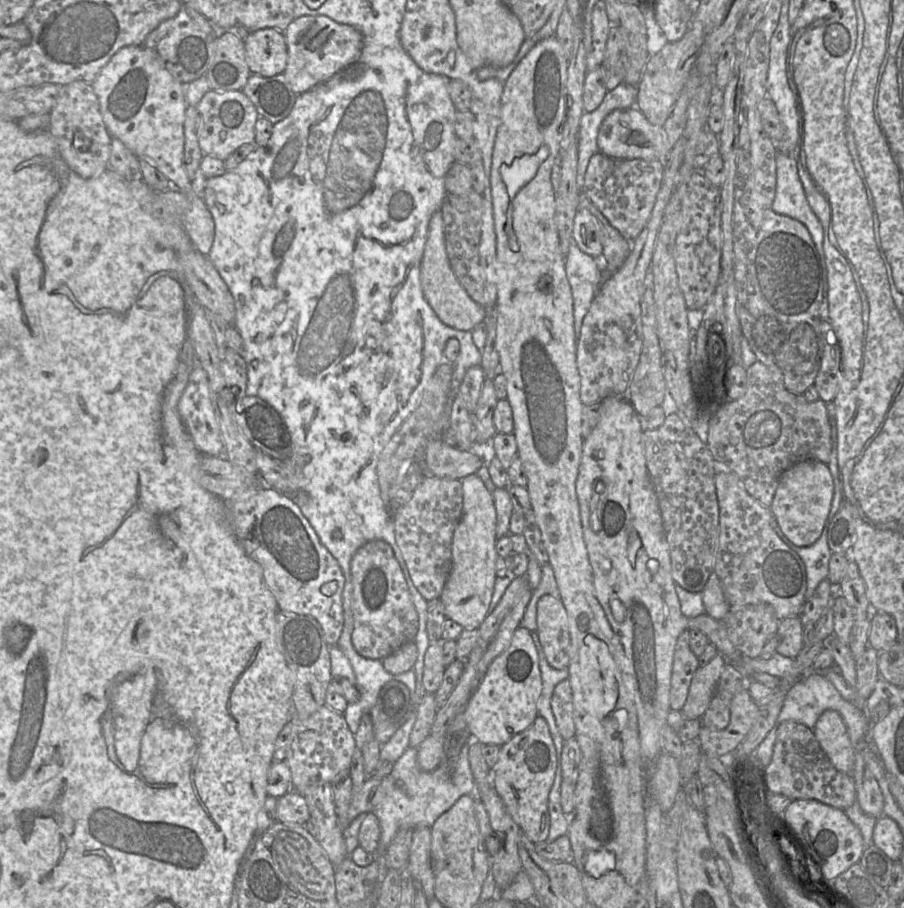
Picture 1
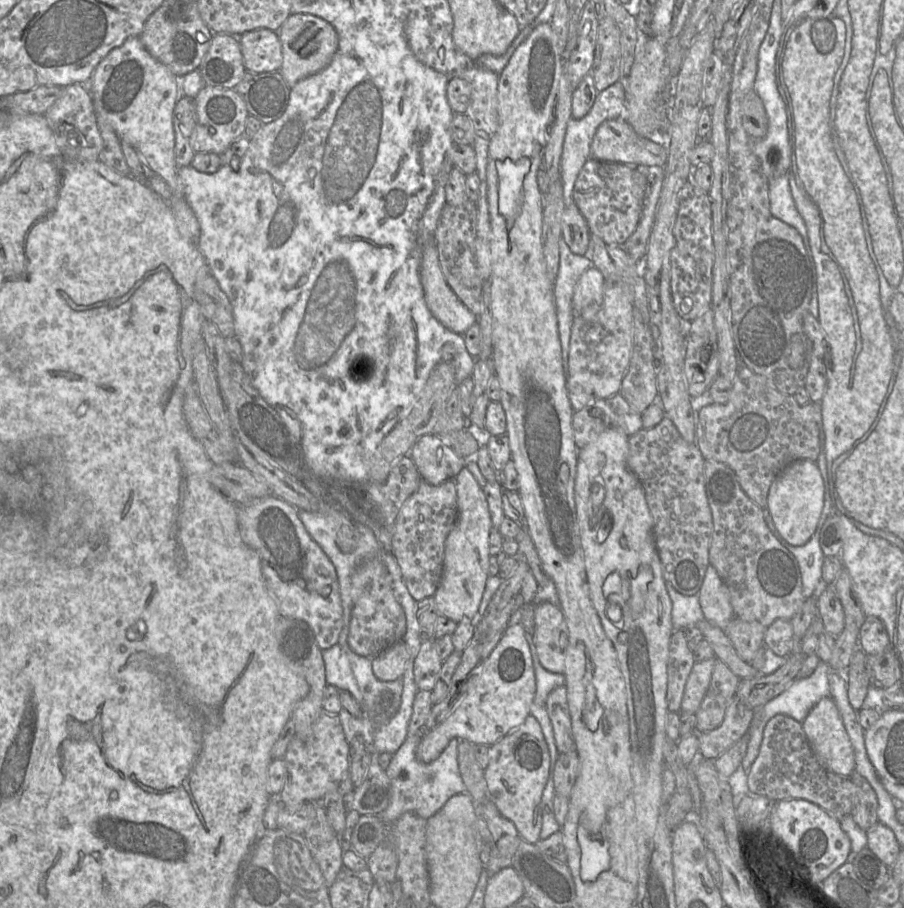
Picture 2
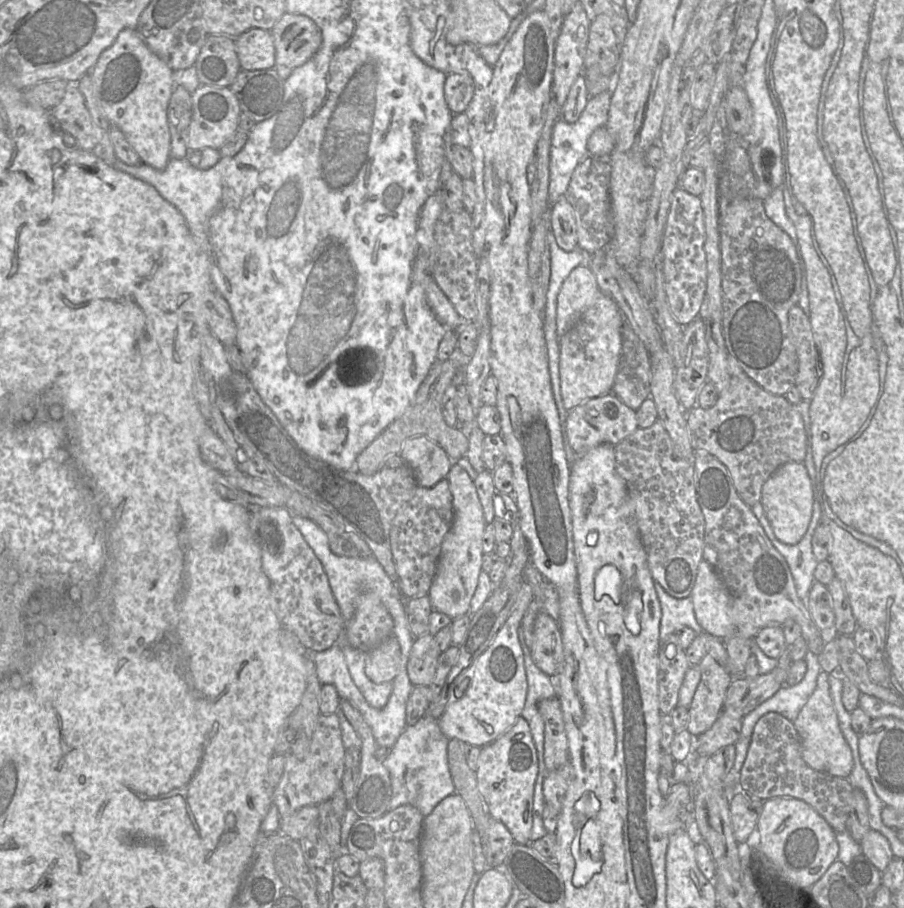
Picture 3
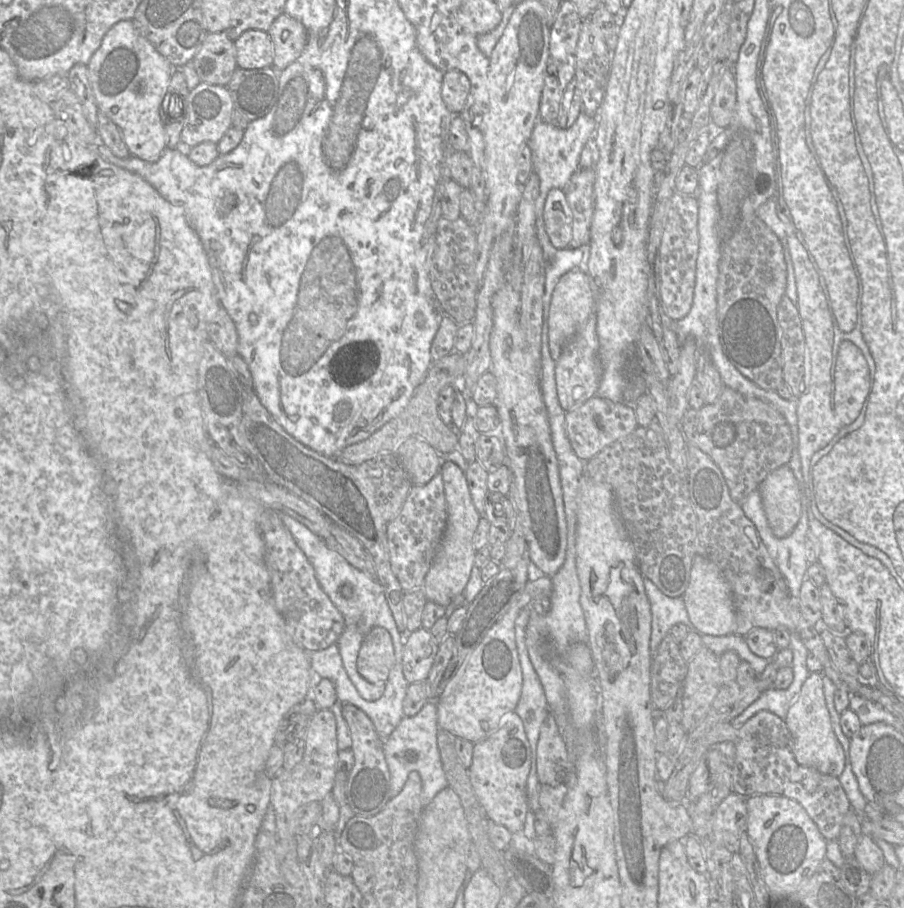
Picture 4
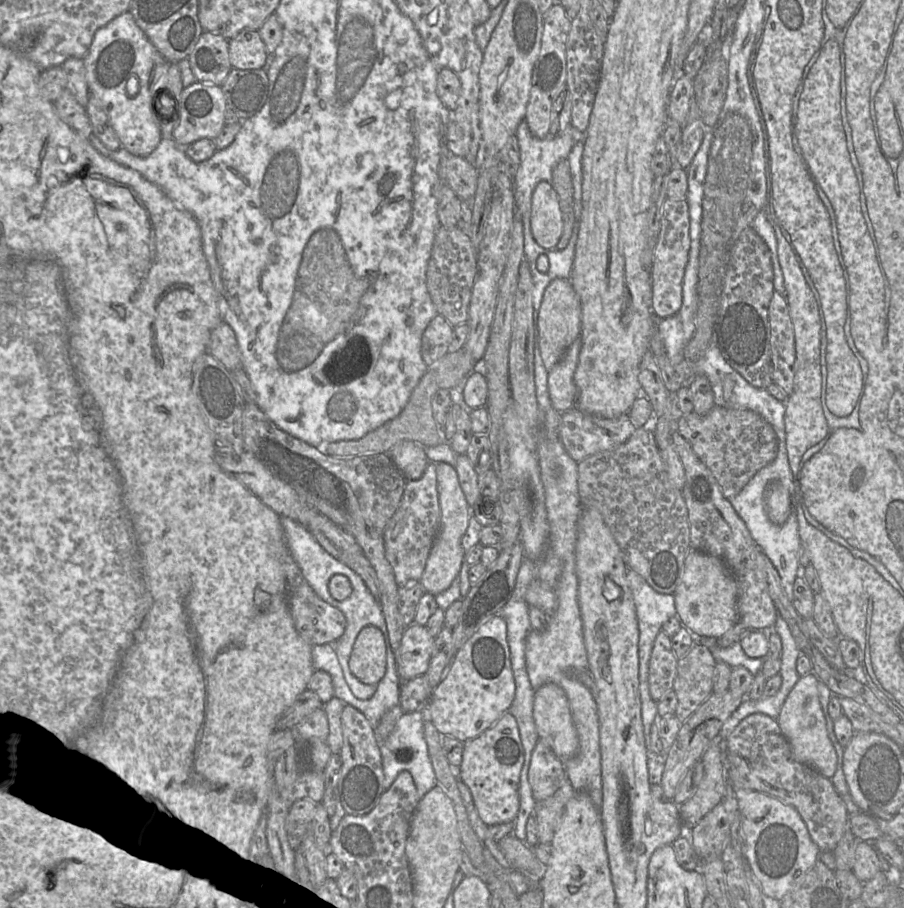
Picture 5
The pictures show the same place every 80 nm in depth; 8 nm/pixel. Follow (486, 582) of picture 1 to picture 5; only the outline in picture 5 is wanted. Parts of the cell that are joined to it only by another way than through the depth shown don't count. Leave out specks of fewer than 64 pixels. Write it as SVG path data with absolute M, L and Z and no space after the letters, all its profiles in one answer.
M438 462L436 463L436 475L440 504L440 526L420 579L425 592L433 596L447 590L459 575L465 555L461 539L467 530L472 514L471 507L460 486L456 469L448 463Z

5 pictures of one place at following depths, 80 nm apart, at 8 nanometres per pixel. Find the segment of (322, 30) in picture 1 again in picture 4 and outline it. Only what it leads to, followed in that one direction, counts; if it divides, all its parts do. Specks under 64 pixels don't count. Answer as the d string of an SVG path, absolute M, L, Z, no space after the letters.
M286 13L278 16L267 32L274 48L272 66L280 72L302 54L307 43L307 32L300 21Z

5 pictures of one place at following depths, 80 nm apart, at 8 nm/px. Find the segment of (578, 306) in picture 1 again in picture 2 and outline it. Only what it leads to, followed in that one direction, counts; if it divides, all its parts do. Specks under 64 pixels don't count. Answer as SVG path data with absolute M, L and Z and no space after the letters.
M559 240L559 266L553 282L553 295L565 371L573 323L573 290L580 276L590 267L592 263L588 256L573 253L564 241Z

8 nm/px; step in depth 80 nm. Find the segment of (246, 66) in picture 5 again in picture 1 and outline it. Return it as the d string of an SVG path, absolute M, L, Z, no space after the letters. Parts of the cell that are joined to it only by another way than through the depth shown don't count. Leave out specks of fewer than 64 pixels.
M274 28L259 29L246 33L243 41L251 73L264 77L284 73L288 50L283 31Z

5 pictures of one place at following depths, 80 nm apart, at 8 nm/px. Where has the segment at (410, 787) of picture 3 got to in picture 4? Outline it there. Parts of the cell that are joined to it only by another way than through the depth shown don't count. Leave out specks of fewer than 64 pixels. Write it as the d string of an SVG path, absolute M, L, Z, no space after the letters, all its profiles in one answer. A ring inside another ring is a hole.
M428 701L416 715L403 717L391 735L382 742L383 752L390 773L391 798L398 795L403 789L410 772L417 772L421 778L421 804L423 808L432 801L438 792L448 787L437 745L439 729L436 703L435 701ZM406 751L414 751L417 754L415 762L407 760L405 757Z

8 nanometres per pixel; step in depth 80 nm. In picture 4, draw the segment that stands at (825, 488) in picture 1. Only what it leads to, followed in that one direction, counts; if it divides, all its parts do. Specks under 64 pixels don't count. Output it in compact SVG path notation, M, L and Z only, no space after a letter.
M788 464L774 469L758 489L772 532L778 538L789 536L802 515L800 484L793 470Z

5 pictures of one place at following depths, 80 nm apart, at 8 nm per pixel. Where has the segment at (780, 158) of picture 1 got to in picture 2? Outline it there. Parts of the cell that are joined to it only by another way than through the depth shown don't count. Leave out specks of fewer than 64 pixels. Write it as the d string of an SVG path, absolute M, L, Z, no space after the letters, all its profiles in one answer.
M787 175L769 179L769 181L769 207L771 215L794 227L803 238L807 238L805 224L796 209Z

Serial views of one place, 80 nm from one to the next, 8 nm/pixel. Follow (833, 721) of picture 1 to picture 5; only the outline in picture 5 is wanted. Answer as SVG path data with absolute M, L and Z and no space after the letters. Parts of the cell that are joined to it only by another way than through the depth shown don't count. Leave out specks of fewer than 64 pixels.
M814 672L801 676L788 694L776 720L789 742L794 759L813 767L823 776L832 778L836 772L838 757L828 735L826 718L819 698L819 681Z

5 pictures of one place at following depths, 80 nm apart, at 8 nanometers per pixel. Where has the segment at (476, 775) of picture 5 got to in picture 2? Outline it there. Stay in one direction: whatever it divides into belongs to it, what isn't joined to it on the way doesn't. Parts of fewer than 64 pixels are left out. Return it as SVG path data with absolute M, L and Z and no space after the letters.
M529 715L517 729L490 746L484 776L488 799L515 825L520 837L531 844L540 840L541 800L551 769L548 745L535 717Z

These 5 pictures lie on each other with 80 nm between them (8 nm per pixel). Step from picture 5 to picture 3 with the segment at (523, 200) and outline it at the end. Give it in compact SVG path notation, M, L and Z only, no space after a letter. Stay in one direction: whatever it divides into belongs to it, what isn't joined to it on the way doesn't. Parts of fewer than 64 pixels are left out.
M604 91L590 97L588 103L577 121L567 123L562 119L555 122L551 136L550 161L549 161L549 204L555 203L564 197L569 186L572 174L579 163L588 155L587 144L592 133L599 127L605 126L611 102L611 92Z

